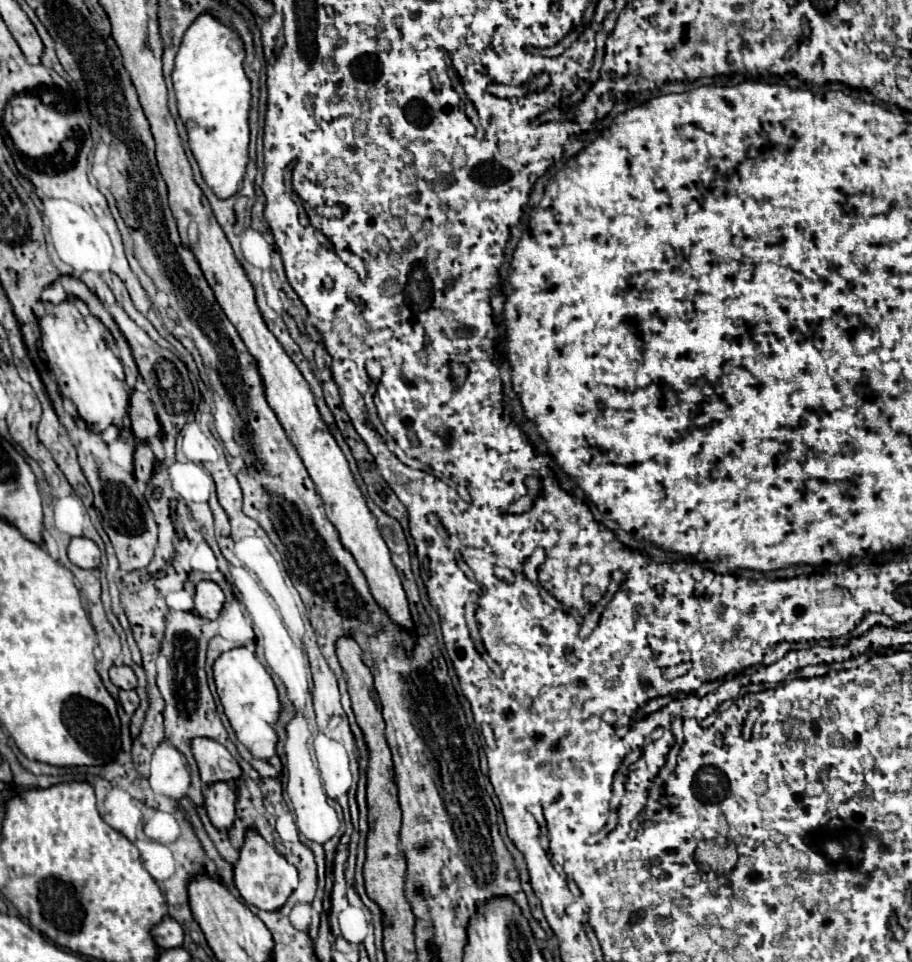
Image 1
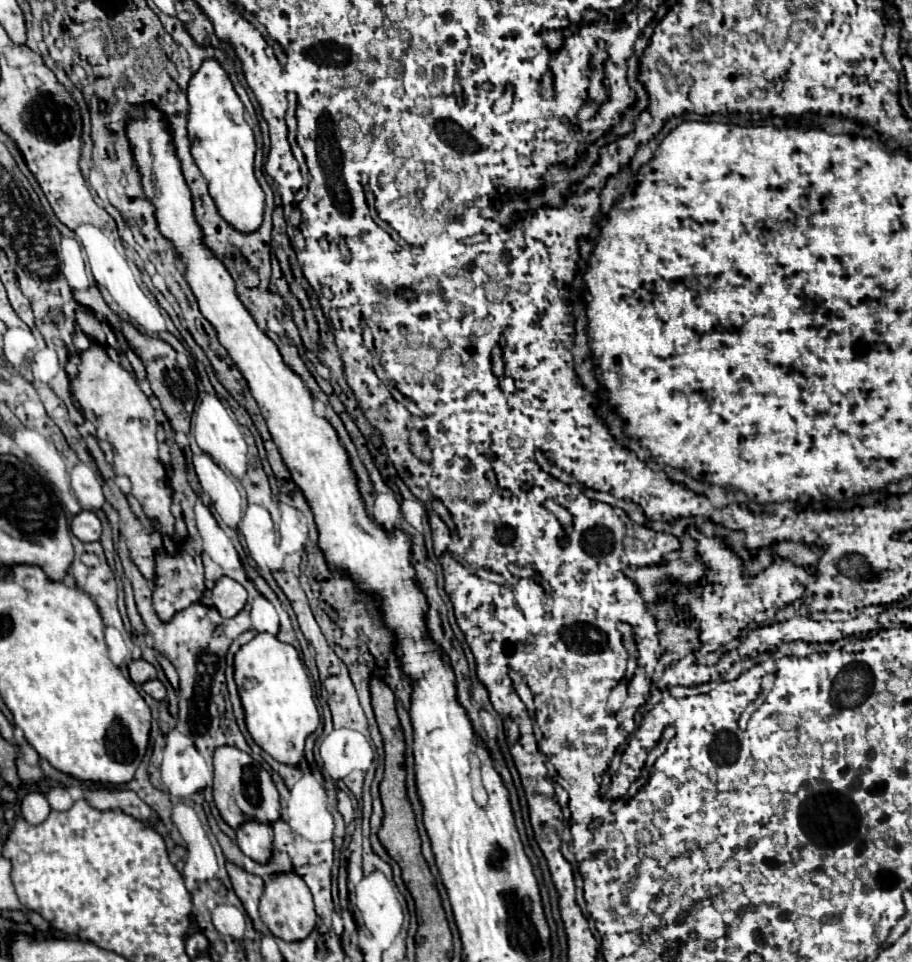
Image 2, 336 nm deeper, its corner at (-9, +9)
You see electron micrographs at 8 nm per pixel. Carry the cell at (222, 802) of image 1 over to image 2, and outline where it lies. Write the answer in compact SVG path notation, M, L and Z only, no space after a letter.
M247 820L237 828L237 844L249 858L265 862L271 856L273 830L269 824Z

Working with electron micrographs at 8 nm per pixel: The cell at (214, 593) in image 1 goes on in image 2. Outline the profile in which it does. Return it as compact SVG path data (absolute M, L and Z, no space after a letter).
M223 576L215 582L211 590L211 600L223 618L233 618L237 612L243 610L247 592L239 582Z

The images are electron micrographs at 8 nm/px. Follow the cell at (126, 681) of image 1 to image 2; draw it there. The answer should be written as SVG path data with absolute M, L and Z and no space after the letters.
M133 660L129 664L129 674L131 674L131 680L135 684L143 684L147 680L155 680L155 676L157 676L155 668L145 660Z

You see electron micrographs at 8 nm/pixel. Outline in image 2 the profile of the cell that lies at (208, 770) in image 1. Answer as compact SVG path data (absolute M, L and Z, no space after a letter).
M221 746L213 754L215 782L213 798L215 804L231 828L241 826L245 820L255 822L275 822L279 818L279 792L269 776L269 772L255 762L249 754L233 746Z

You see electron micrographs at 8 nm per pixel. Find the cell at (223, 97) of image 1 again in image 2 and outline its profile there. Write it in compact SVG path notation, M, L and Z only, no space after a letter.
M209 58L191 76L189 88L189 140L191 154L209 182L209 194L215 200L219 214L241 232L253 232L261 226L265 196L253 174L255 138L245 120L245 108L239 100L223 66Z

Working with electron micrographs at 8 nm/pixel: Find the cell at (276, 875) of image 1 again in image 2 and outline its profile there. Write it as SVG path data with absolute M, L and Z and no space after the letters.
M277 872L277 874L271 874L265 878L259 912L261 912L261 920L267 924L271 934L285 942L307 938L309 932L313 930L315 918L317 918L315 910L313 910L313 896L309 892L309 886L295 872Z

